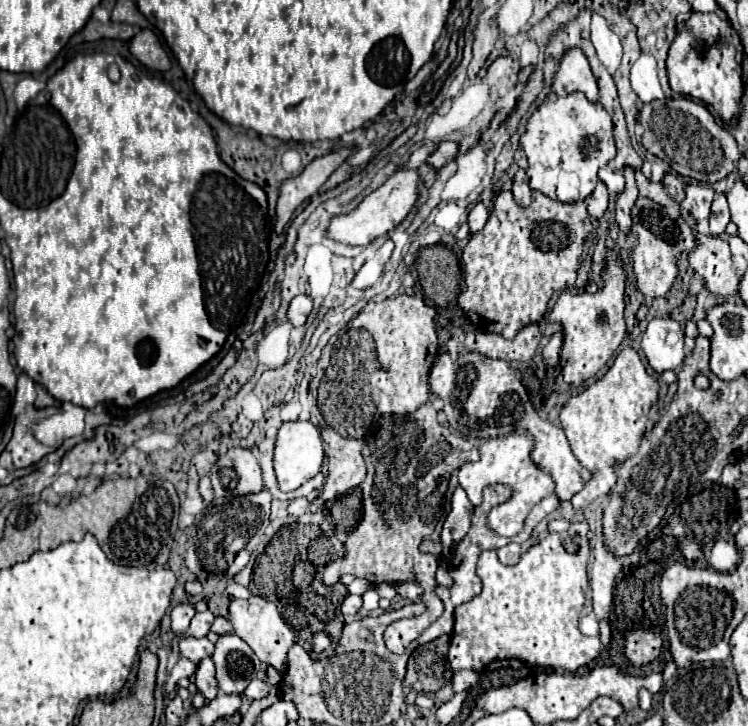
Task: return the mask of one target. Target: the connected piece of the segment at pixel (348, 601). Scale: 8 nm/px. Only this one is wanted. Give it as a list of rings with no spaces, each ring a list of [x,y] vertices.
[[[348,594],[348,596],[344,598],[340,610],[342,610],[342,614],[348,618],[348,616],[356,614],[360,608],[362,608],[362,596],[352,596],[352,594]]]

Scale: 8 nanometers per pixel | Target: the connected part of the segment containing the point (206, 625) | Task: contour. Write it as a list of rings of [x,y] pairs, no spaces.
[[[210,610],[206,612],[196,612],[190,626],[188,626],[188,636],[194,636],[194,638],[204,638],[208,632],[210,632],[210,626],[214,622],[214,614]]]

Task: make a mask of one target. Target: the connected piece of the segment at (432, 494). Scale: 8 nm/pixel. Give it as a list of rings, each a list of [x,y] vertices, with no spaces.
[[[428,402],[406,416],[382,416],[376,428],[366,436],[362,448],[362,456],[368,466],[366,480],[362,482],[364,514],[360,524],[344,542],[346,556],[326,564],[322,574],[326,586],[336,584],[342,574],[364,578],[372,586],[382,582],[400,584],[412,578],[424,586],[422,602],[426,604],[426,612],[416,618],[396,620],[394,628],[386,628],[384,632],[384,642],[394,654],[402,654],[406,646],[442,614],[442,602],[434,594],[438,558],[432,554],[422,554],[418,546],[434,532],[436,522],[444,514],[444,496],[450,472],[480,458],[478,448],[470,444],[466,436],[438,424],[436,414],[438,412]]]

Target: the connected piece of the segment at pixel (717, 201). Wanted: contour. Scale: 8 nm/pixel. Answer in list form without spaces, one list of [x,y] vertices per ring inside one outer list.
[[[716,194],[710,208],[710,234],[712,236],[722,234],[728,222],[730,222],[730,210],[726,202],[726,194]]]

